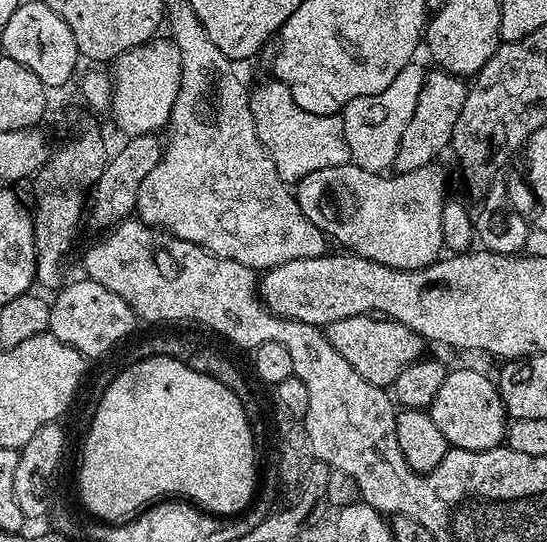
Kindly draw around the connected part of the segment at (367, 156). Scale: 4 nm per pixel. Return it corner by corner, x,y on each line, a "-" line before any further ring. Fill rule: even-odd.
419,61
409,62
398,76
394,76
394,84
374,96
358,96
354,100
343,103
342,117
345,126
346,144
349,145
351,161
363,170
374,170
384,172
391,167
394,156
398,152
398,140
402,140
402,131
406,124
410,124
410,116
414,116
414,104
418,104
418,92
422,92
422,84
426,73
425,67
419,66

